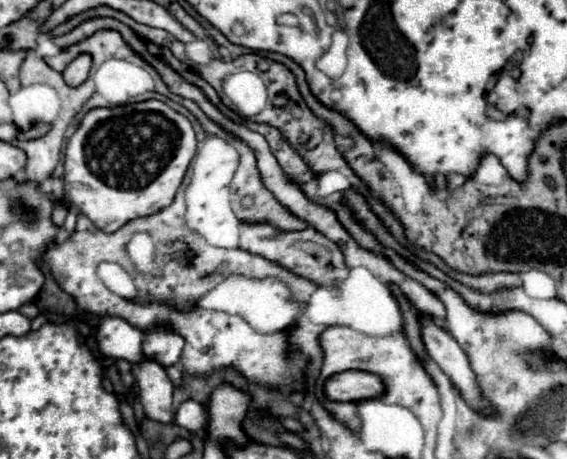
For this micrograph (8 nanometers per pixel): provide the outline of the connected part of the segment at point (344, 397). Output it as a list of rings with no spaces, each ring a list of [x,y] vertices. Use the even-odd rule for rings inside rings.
[[[343,371],[325,383],[325,393],[333,401],[365,401],[385,395],[385,383],[375,373]]]

